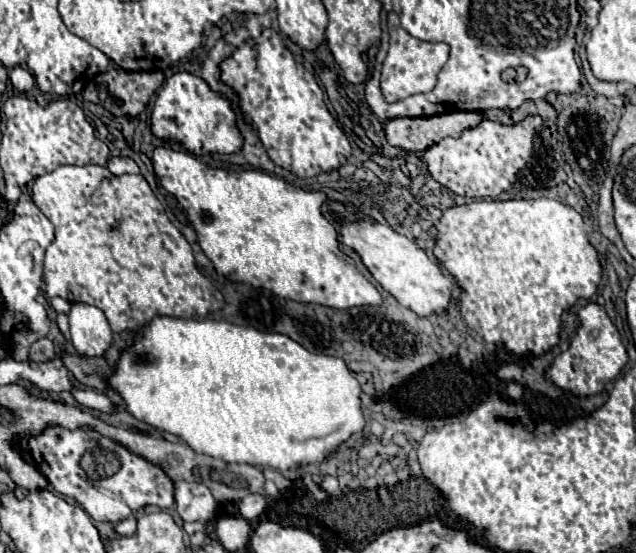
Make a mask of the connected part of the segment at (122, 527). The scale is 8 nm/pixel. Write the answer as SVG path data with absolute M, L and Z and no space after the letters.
M130 517L126 521L120 521L115 525L114 531L120 536L132 536L136 531L136 519Z

